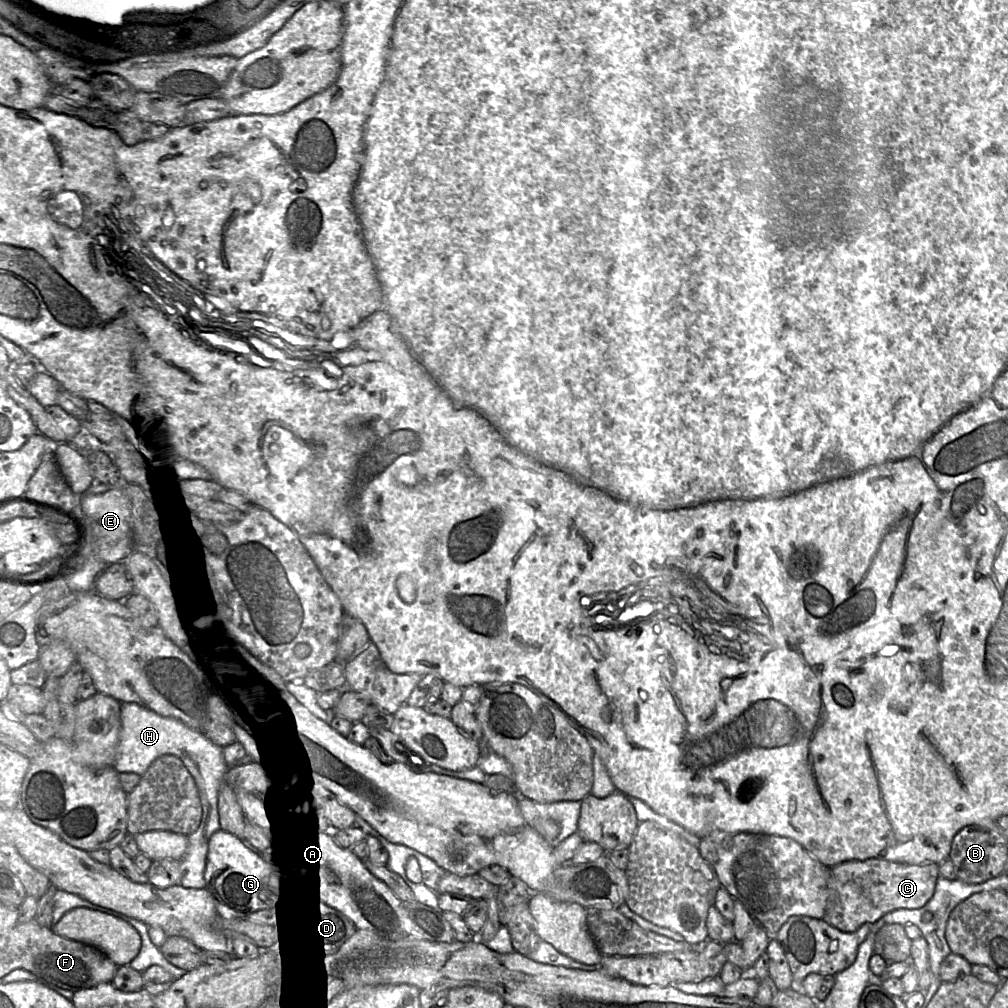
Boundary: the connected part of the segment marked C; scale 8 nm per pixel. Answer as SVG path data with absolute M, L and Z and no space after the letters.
M884 859L849 860L830 868L824 921L842 932L855 932L864 923L875 923L897 909L920 909L932 898L939 864L910 865Z

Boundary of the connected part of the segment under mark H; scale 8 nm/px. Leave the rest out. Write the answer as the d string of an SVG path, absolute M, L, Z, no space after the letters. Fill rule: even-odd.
M133 702L120 705L121 728L113 766L118 773L132 772L143 775L150 764L162 755L171 754L183 761L193 776L202 806L202 818L198 829L188 836L188 847L181 859L182 879L185 888L206 887L204 872L207 863L208 843L211 836L220 830L218 795L229 766L225 762L223 747L214 744L202 733L189 728L182 721L164 717Z

